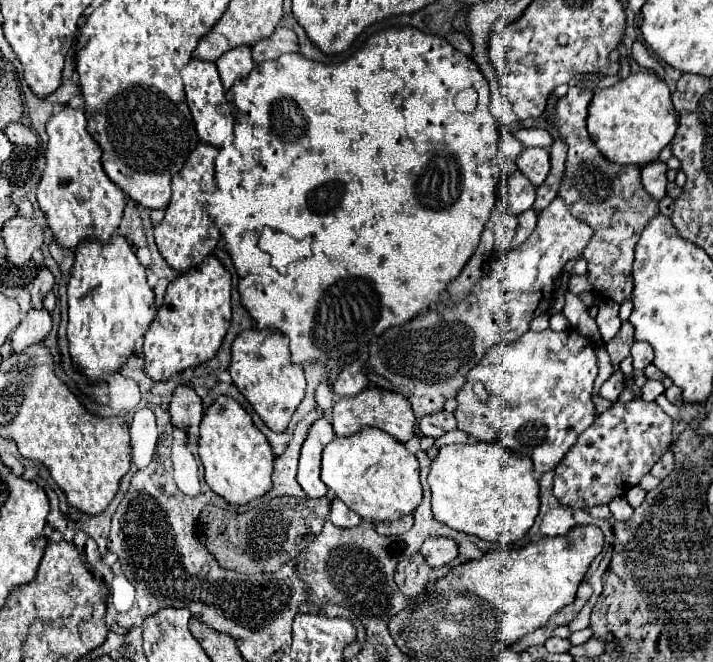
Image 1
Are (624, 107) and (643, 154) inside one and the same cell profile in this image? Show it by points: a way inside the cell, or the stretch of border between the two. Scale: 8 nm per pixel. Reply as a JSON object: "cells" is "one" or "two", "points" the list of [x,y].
{"cells":"one","points":[[646,120],[641,152]]}

